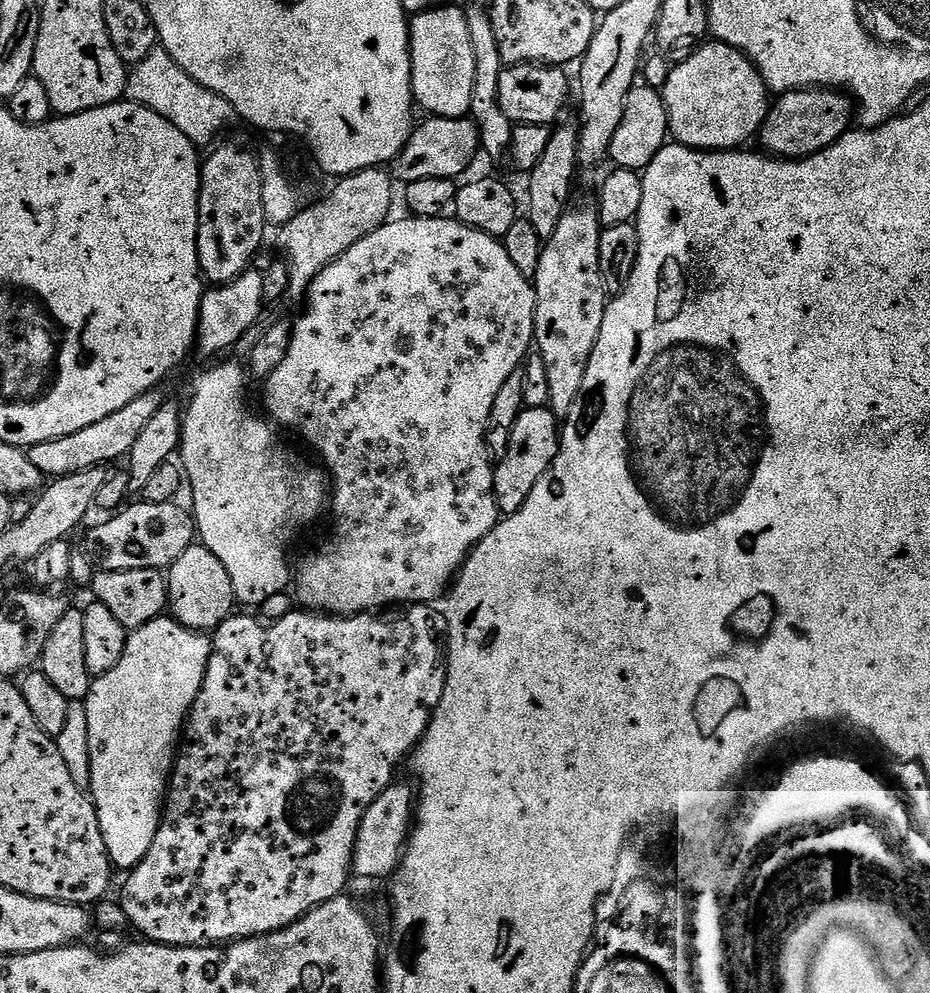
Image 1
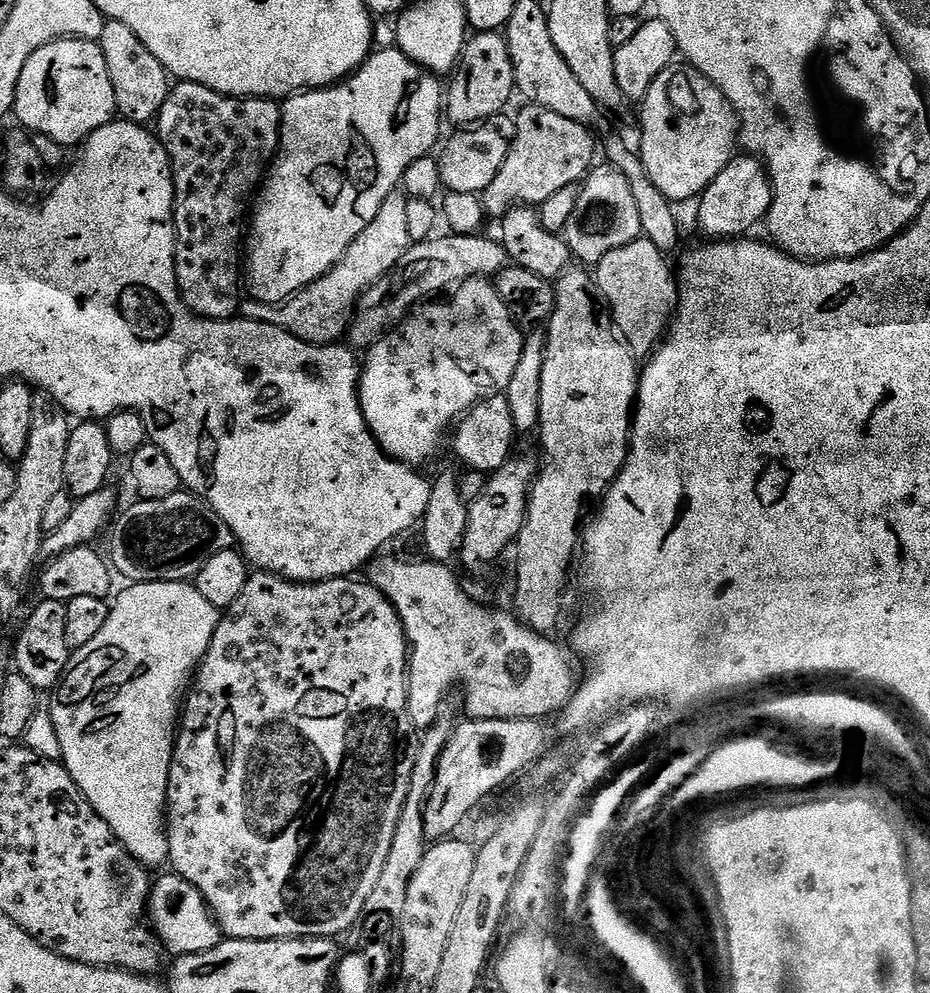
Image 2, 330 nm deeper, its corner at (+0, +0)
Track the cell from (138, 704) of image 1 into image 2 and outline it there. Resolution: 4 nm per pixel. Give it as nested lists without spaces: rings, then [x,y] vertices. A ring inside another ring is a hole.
[[[175,580],[174,582],[150,582],[149,584],[132,584],[115,601],[111,601],[106,618],[106,626],[86,646],[75,649],[68,661],[68,668],[64,677],[60,679],[55,689],[56,697],[50,700],[52,717],[54,718],[54,730],[58,730],[58,746],[62,746],[60,760],[64,769],[74,778],[74,782],[80,787],[88,800],[88,804],[103,820],[108,823],[110,830],[116,835],[116,839],[124,845],[124,849],[133,856],[138,863],[155,870],[161,863],[168,859],[168,834],[166,831],[166,805],[168,802],[168,775],[172,765],[172,750],[176,746],[178,735],[178,721],[182,715],[182,701],[194,679],[194,673],[204,661],[206,650],[214,638],[214,630],[220,625],[221,609],[210,606],[206,598],[196,589],[195,583]]]

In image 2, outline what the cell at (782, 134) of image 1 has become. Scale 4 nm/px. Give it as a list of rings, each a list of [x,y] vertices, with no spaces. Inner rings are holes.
[[[752,154],[733,155],[730,163],[710,182],[706,191],[698,197],[700,204],[700,228],[708,238],[740,238],[748,232],[756,223],[767,217],[774,185],[770,179],[769,169],[763,159]]]

